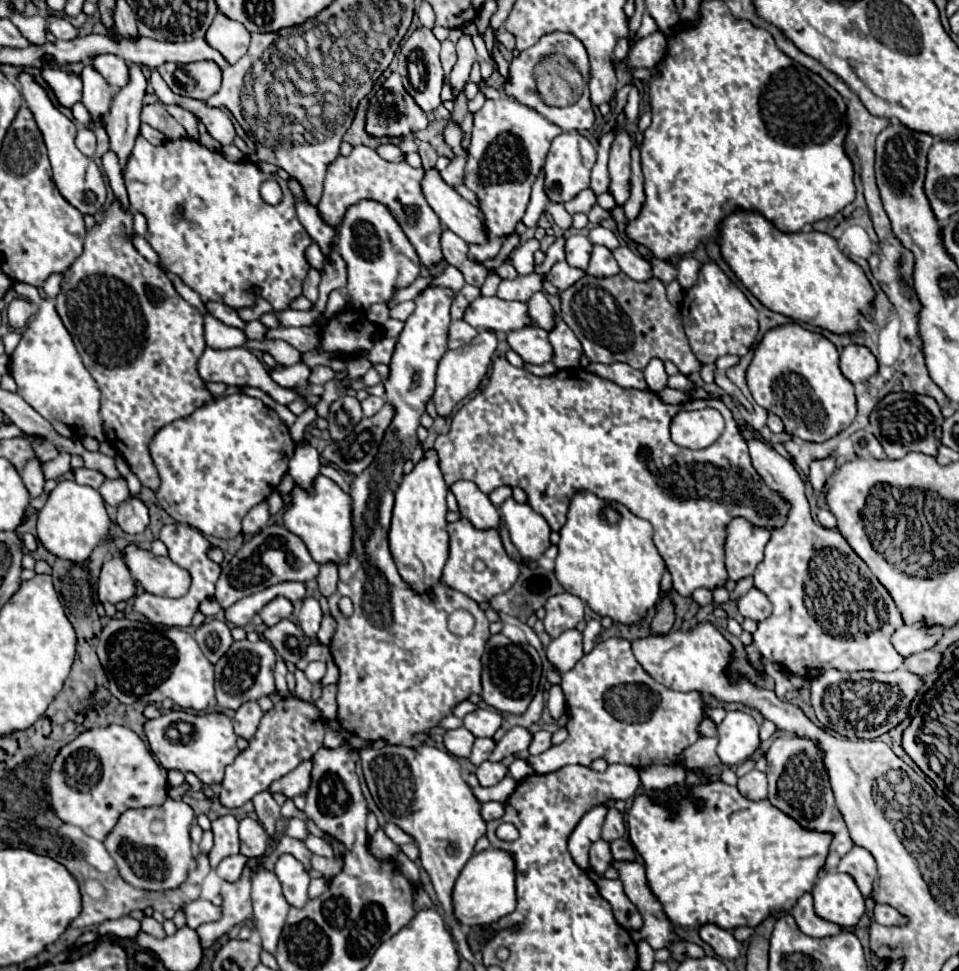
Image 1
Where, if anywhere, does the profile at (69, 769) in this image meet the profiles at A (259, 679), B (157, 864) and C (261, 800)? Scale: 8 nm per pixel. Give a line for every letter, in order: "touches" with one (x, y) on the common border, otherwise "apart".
A: apart
B: touches (133, 809)
C: apart

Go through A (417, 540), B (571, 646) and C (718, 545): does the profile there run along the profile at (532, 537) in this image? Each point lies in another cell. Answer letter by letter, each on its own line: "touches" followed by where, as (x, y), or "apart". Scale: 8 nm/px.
A: apart
B: apart
C: touches (541, 515)

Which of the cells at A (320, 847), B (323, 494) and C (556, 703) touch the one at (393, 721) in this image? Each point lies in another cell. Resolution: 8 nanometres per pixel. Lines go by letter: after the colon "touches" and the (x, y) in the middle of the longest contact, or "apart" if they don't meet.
A: apart
B: touches (353, 531)
C: apart

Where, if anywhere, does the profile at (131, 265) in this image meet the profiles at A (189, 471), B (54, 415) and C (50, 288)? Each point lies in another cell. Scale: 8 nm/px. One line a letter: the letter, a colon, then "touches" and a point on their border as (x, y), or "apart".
A: touches (160, 429)
B: touches (84, 366)
C: touches (60, 286)

